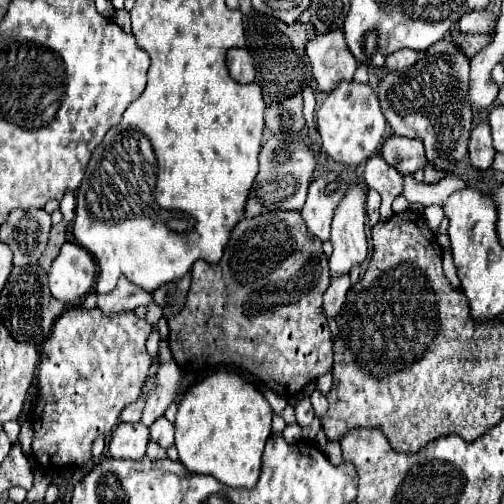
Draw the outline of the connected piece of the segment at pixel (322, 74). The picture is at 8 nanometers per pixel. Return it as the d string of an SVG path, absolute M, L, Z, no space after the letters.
M341 29L313 37L305 51L311 61L319 91L329 93L337 87L339 81L353 81L357 61L351 55Z

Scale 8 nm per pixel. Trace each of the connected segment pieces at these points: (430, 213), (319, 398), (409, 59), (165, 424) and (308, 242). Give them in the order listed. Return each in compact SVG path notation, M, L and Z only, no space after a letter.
M431 205L431 207L425 207L425 221L427 221L427 225L429 225L429 229L437 235L439 233L439 225L441 225L441 221L445 219L445 213L443 213L443 209L441 207L435 207L435 205Z
M313 391L309 399L311 399L311 403L313 403L315 415L317 415L319 419L323 419L323 417L325 417L325 411L329 409L329 405L327 405L327 397L325 397L323 393L319 393L319 391Z
M399 49L399 51L395 51L395 53L391 53L387 57L385 67L389 71L399 71L399 69L407 69L407 67L415 65L417 59L419 59L417 51L413 51L413 49Z
M159 417L151 427L149 427L149 431L151 431L151 439L155 441L155 443L159 443L161 447L169 447L169 445L173 445L173 423L169 423L165 417Z
M273 211L273 213L263 213L259 217L253 217L253 219L241 219L235 225L235 229L231 231L229 243L225 245L225 251L223 251L223 257L219 263L213 265L203 259L195 261L193 281L191 281L191 289L189 289L185 307L173 319L169 319L169 349L175 355L175 361L179 365L201 369L201 367L215 367L215 365L223 363L223 365L231 365L231 367L249 371L255 379L259 379L261 383L265 383L271 389L277 387L277 391L279 391L277 395L289 395L291 389L299 391L333 369L333 341L331 341L331 331L329 331L329 325L327 325L327 319L323 313L323 295L329 287L329 281L331 281L329 263L327 263L327 255L321 249L321 239L309 235L299 211Z

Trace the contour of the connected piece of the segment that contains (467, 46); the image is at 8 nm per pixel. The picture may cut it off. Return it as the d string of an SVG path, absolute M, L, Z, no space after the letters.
M457 29L451 31L451 35L453 35L453 41L461 47L461 51L467 57L473 57L475 53L479 53L485 45L489 45L493 41L493 35L463 35Z

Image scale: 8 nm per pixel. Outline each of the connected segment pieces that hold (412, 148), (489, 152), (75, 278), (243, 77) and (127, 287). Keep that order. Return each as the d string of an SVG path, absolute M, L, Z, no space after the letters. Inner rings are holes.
M391 135L389 139L385 139L381 147L381 157L391 167L401 171L401 175L415 173L417 169L423 169L427 165L423 143L419 139L407 139L397 135Z
M481 121L471 131L469 161L475 169L489 169L493 163L493 155L495 155L495 147L493 147L489 125L485 121Z
M65 243L49 269L49 289L65 305L77 305L95 285L93 257L77 243Z
M229 49L227 51L227 67L231 77L237 83L253 83L255 81L255 65L253 57L247 49Z
M119 279L117 287L107 293L107 295L99 295L97 307L111 315L111 313L119 313L119 311L133 311L139 305L149 305L153 301L153 293L129 283L129 279Z

